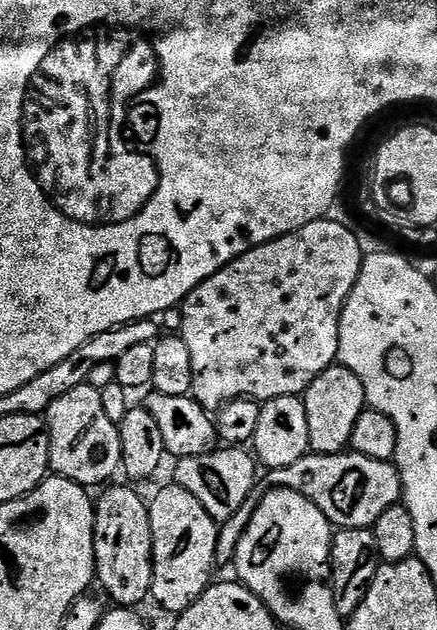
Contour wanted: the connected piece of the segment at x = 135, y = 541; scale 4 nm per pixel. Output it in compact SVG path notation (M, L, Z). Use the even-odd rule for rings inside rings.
M110 485L101 492L102 496L97 496L96 506L94 509L94 574L96 576L97 586L102 586L106 590L106 595L111 599L111 604L119 607L137 608L137 603L142 603L145 599L151 598L150 590L152 589L152 581L154 580L154 546L152 545L152 525L150 524L150 508L147 500L141 499L136 492L130 487L114 487Z

